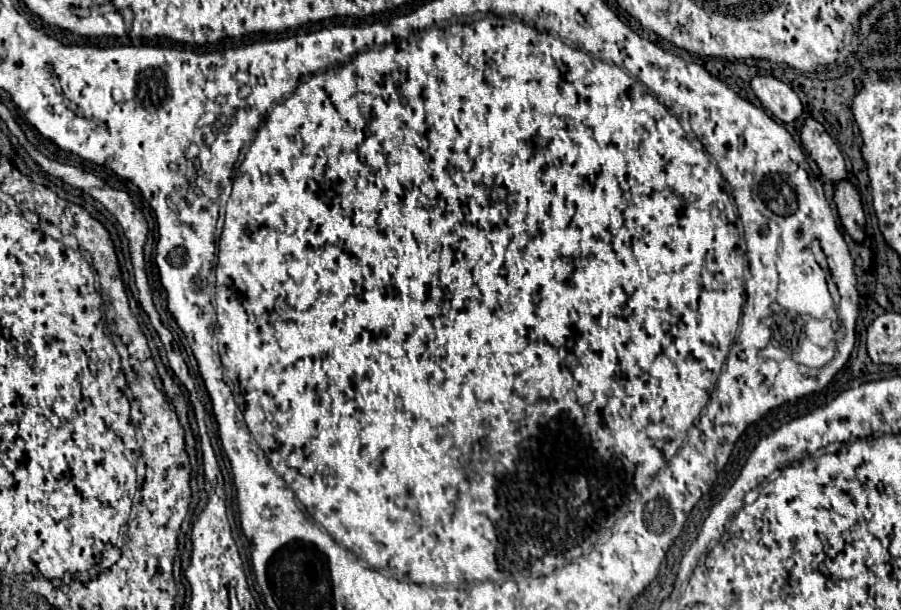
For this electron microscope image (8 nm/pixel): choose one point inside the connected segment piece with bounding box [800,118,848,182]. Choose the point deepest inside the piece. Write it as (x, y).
(821, 148)

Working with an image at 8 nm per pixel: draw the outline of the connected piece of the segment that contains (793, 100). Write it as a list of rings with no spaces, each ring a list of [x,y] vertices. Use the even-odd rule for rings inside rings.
[[[756,76],[752,80],[752,90],[762,106],[774,114],[778,120],[790,124],[802,114],[802,102],[798,94],[784,82],[772,76]]]

